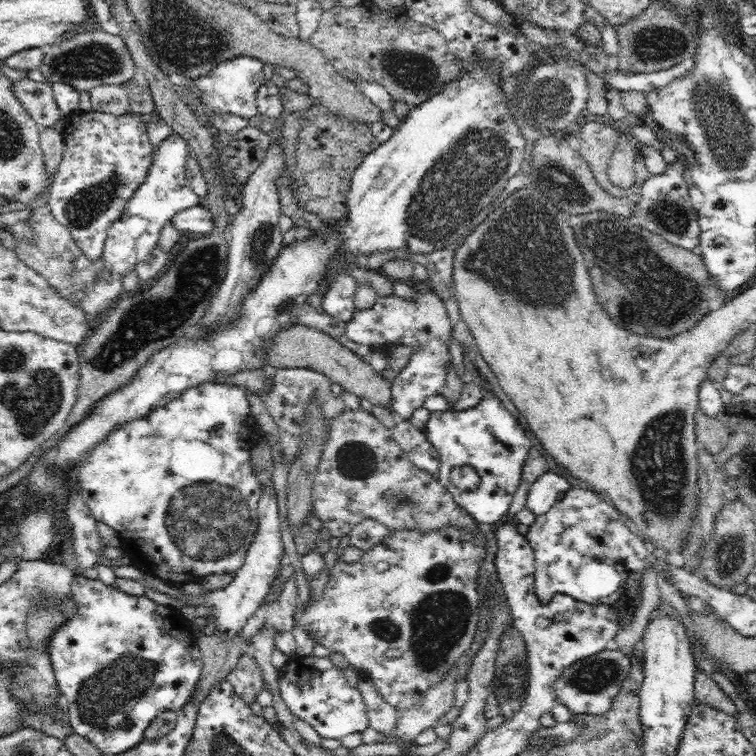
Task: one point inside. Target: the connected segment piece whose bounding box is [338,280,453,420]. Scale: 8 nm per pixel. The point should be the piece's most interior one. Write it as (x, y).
(421, 322)

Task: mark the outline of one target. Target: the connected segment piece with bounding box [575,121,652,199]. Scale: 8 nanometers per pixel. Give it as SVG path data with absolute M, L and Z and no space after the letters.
M586 121L575 138L580 142L579 153L582 159L588 163L594 179L604 191L615 197L635 199L639 197L644 181L652 175L646 168L644 157L640 153L634 160L635 183L629 189L622 189L612 184L608 176L609 162L620 140L618 130L614 130L612 125Z

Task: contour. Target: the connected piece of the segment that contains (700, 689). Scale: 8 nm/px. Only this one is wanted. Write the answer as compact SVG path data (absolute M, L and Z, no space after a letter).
M697 670L694 685L695 702L704 706L711 706L720 712L730 714L737 718L735 702L728 696L721 686L703 670Z

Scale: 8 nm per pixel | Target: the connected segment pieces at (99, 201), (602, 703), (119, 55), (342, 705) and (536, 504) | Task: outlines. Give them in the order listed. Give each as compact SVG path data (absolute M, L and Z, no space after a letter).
M154 108L154 112L150 112L150 114L132 112L120 116L94 110L77 111L63 119L62 134L65 148L61 163L49 186L49 207L56 221L72 233L76 244L82 249L84 256L90 260L103 258L102 252L107 230L112 222L120 218L128 199L133 197L136 189L147 177L153 157L152 144L149 142L144 120L162 121L162 118Z
M610 646L567 666L552 683L552 690L556 693L557 701L564 704L573 714L604 714L610 710L612 701L628 678L632 661L627 651Z
M97 26L81 29L44 49L40 72L50 84L61 82L77 91L89 92L102 83L122 84L134 78L135 63L121 36L107 34Z
M294 654L289 657L277 672L280 697L294 716L310 724L321 738L340 740L346 734L361 733L369 726L369 716L360 689L348 685L342 669L338 669L327 657L313 654Z
M554 472L540 476L528 492L526 507L537 516L544 515L558 501L558 494L572 488L568 479Z

